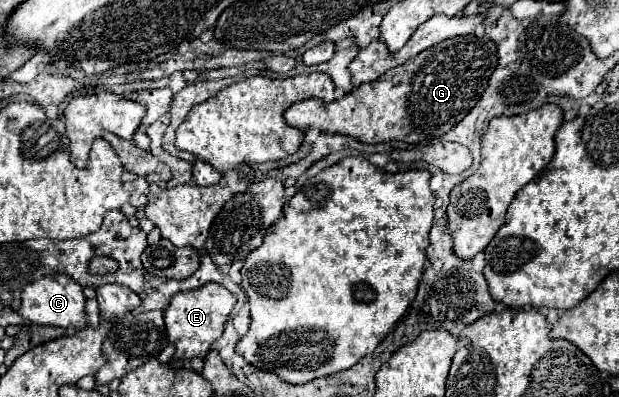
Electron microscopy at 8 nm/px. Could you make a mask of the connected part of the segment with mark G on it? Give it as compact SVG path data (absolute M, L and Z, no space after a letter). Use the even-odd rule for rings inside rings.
M456 36L426 48L426 52L420 52L418 56L422 62L406 62L404 66L394 68L398 70L398 78L394 76L394 88L390 78L392 72L388 70L378 80L366 82L344 94L342 100L334 100L330 104L322 104L314 98L296 102L284 112L284 120L294 128L318 128L326 134L352 136L364 144L392 140L416 144L444 136L482 96L482 90L496 66L496 44L488 38Z

